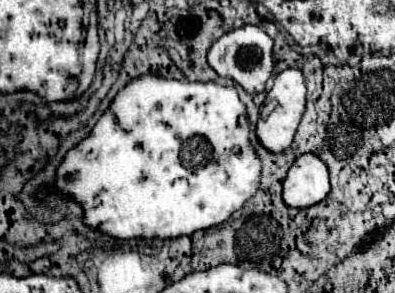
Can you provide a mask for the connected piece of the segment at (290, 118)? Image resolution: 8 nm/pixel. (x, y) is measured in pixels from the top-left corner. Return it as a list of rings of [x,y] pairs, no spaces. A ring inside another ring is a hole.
[[[287,68],[275,76],[273,88],[267,92],[267,98],[261,106],[259,122],[257,122],[257,136],[265,148],[271,152],[283,152],[293,142],[295,130],[301,122],[301,116],[305,112],[305,76],[299,68]]]

